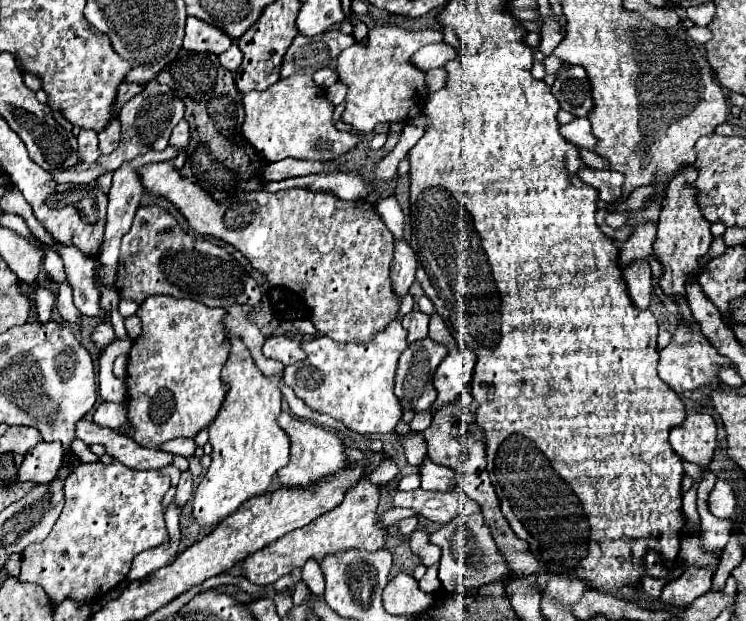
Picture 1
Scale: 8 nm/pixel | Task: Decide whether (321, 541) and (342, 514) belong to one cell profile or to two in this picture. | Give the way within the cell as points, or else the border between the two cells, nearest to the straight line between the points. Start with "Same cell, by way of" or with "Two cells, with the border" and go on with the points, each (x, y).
Same cell, by way of (332, 529)

